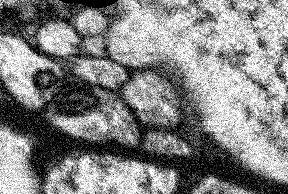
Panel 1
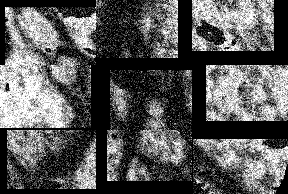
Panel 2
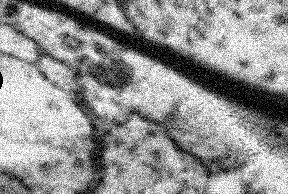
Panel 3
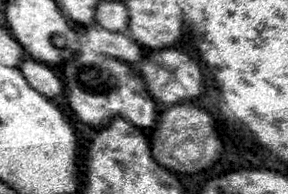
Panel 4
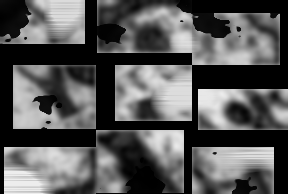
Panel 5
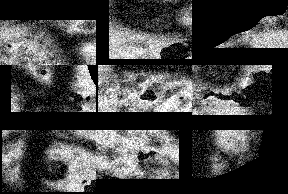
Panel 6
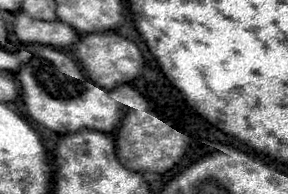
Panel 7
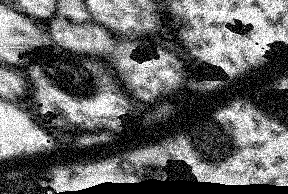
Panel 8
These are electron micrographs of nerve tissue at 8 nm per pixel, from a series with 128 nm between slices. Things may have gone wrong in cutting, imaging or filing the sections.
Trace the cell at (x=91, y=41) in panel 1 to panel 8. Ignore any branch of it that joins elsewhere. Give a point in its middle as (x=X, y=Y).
(x=72, y=4)

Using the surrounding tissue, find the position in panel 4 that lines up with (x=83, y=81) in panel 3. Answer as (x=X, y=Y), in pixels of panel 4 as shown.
(x=69, y=87)

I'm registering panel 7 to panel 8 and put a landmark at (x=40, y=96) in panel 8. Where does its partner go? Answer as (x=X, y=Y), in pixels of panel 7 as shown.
(x=29, y=97)

